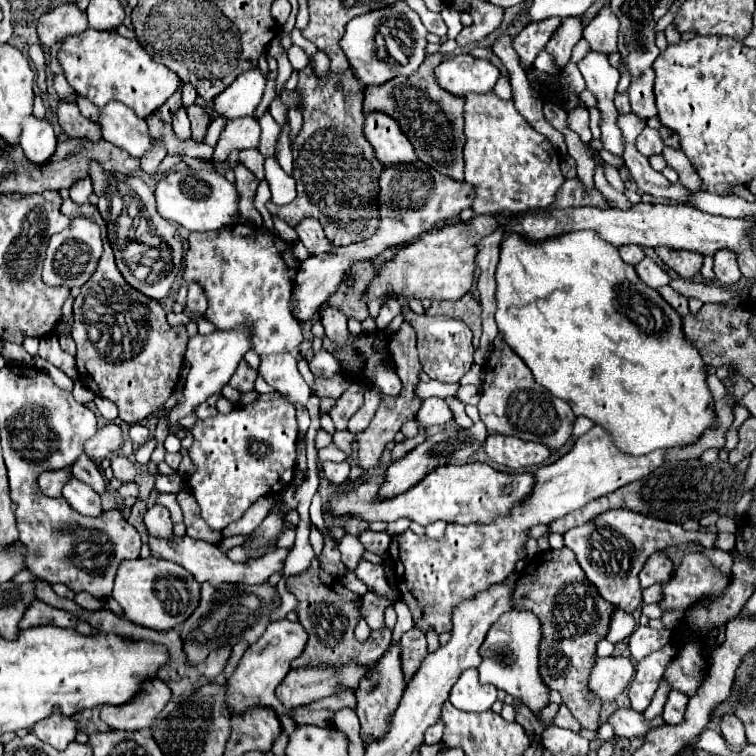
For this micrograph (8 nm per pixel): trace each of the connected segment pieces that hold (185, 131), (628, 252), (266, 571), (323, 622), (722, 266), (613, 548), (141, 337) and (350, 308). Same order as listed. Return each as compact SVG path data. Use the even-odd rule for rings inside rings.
M180 108L180 110L174 112L172 126L174 126L174 134L180 140L188 140L190 138L190 122L188 122L188 116L186 116L186 110L184 108Z
M632 244L618 248L618 252L620 252L622 260L624 260L626 264L630 264L630 266L636 266L636 264L644 258L644 250L642 250L640 246L632 246Z
M172 536L170 540L150 540L150 550L152 554L170 560L170 562L178 562L180 566L184 566L192 576L196 576L198 582L210 582L212 586L218 584L264 584L272 574L280 572L284 568L284 560L288 556L288 550L272 550L266 556L258 558L258 560L250 560L244 564L236 564L232 562L218 546L208 544L204 540L194 540L190 536Z
M318 568L318 570L304 570L298 576L292 576L286 582L288 592L292 592L298 598L298 606L296 606L296 614L298 614L298 622L302 624L302 628L308 634L308 642L302 650L302 654L292 662L292 668L300 668L300 666L316 666L322 662L332 662L332 664L346 664L350 660L356 660L360 664L366 662L374 662L378 660L388 644L390 644L390 636L392 630L388 628L380 628L380 630L370 630L368 640L358 642L354 638L354 628L358 624L360 616L360 604L362 604L362 596L350 592L340 576L336 574L328 574L326 570Z
M722 248L714 254L714 274L716 274L716 280L724 286L732 286L740 280L740 268L738 268L738 262L736 262L736 254L728 248Z
M614 508L602 512L578 528L570 528L564 534L564 544L576 554L578 564L586 572L588 580L598 588L600 596L604 596L604 600L610 600L622 610L636 610L638 604L642 604L638 572L654 552L688 542L700 542L705 548L714 549L716 536L711 532L688 532L674 522L642 516L626 508Z
M62 200L60 212L68 218L84 216L94 220L104 238L104 252L98 268L80 288L80 294L74 300L72 338L78 350L78 378L84 382L86 376L86 386L94 394L112 400L118 406L118 418L124 424L140 424L146 416L162 408L178 384L188 344L186 326L168 326L162 306L126 284L114 264L114 254L106 240L106 224L92 204L78 206L72 200ZM124 348L138 348L138 354L124 358Z
M356 262L342 278L338 290L328 300L330 304L338 304L346 312L346 316L356 318L358 322L368 318L368 304L362 300L364 292L372 284L374 276L378 272L378 266L372 262Z

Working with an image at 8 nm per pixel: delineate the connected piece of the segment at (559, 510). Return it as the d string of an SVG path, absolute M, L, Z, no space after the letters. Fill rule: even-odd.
M594 426L576 440L568 454L534 472L532 492L522 502L516 502L510 514L494 516L490 524L448 524L440 540L420 538L412 530L394 536L390 558L400 600L410 608L414 626L424 634L428 630L434 630L436 634L450 632L450 612L458 600L466 600L486 586L502 582L514 572L516 562L526 558L528 530L534 524L554 522L600 496L648 476L654 468L664 464L664 452L666 450L646 456L626 456L614 448L614 442L602 428Z

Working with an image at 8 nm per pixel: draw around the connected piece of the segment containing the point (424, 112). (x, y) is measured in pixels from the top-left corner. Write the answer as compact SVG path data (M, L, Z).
M432 54L424 64L410 76L396 76L394 80L378 86L366 88L364 92L364 112L380 110L392 116L406 138L412 142L418 158L432 170L462 182L464 180L464 100L450 96L442 90L434 78L434 68L442 60L442 54Z

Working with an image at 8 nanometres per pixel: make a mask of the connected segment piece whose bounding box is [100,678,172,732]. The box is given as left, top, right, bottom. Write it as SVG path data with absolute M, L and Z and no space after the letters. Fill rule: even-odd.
M152 680L146 686L146 692L136 696L134 702L122 704L118 708L106 706L100 710L100 718L112 728L112 730L148 730L150 724L154 724L158 712L166 706L172 692L162 680Z

